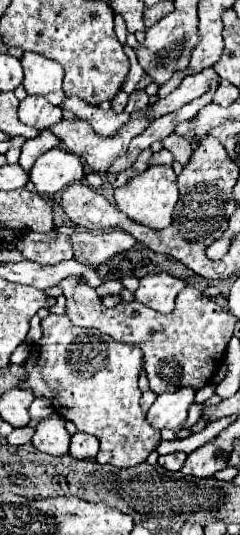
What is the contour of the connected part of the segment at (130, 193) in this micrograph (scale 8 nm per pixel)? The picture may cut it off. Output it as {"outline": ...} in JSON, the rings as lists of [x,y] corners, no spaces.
{"outline":[[[166,165],[150,167],[144,173],[140,173],[138,177],[134,177],[130,181],[130,185],[116,189],[114,197],[116,197],[118,209],[124,211],[132,221],[142,223],[150,229],[164,229],[172,223],[172,213],[174,213],[174,207],[180,197],[178,185],[176,185],[176,173],[172,171],[172,167],[166,167]]]}

